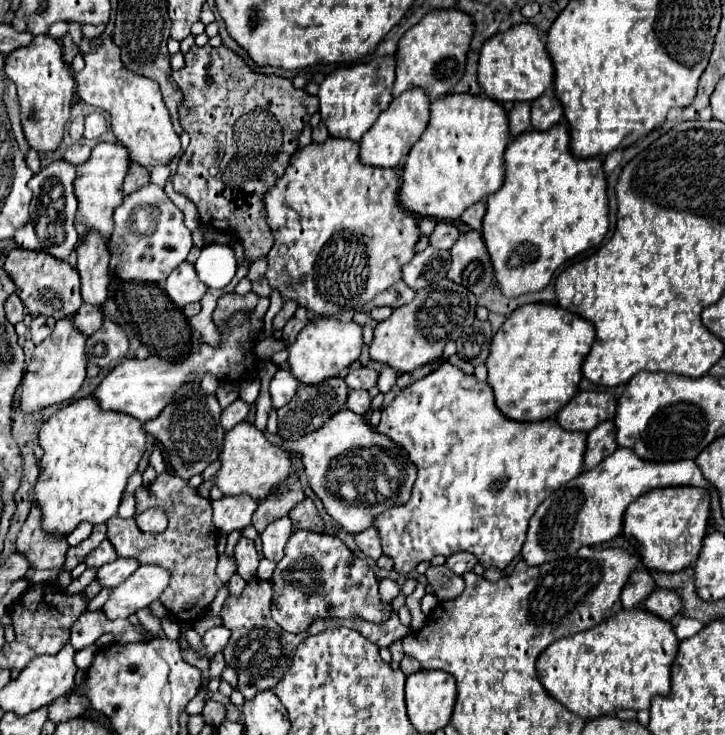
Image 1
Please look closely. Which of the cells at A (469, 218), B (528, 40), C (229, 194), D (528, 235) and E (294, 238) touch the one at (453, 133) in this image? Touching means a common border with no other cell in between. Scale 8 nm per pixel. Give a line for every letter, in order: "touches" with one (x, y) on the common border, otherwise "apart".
A: touches (470, 206)
B: touches (491, 98)
C: apart
D: touches (503, 171)
E: touches (399, 201)

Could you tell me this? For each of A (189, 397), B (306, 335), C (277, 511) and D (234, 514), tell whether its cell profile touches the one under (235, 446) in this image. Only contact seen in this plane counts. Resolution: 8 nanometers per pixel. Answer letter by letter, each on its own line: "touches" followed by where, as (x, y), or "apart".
A: touches (221, 445)
B: apart
C: touches (276, 484)
D: touches (242, 494)

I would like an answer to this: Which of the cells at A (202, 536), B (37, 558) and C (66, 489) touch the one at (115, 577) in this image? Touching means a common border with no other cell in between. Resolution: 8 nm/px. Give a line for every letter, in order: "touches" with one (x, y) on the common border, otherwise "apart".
A: touches (130, 558)
B: apart
C: apart

